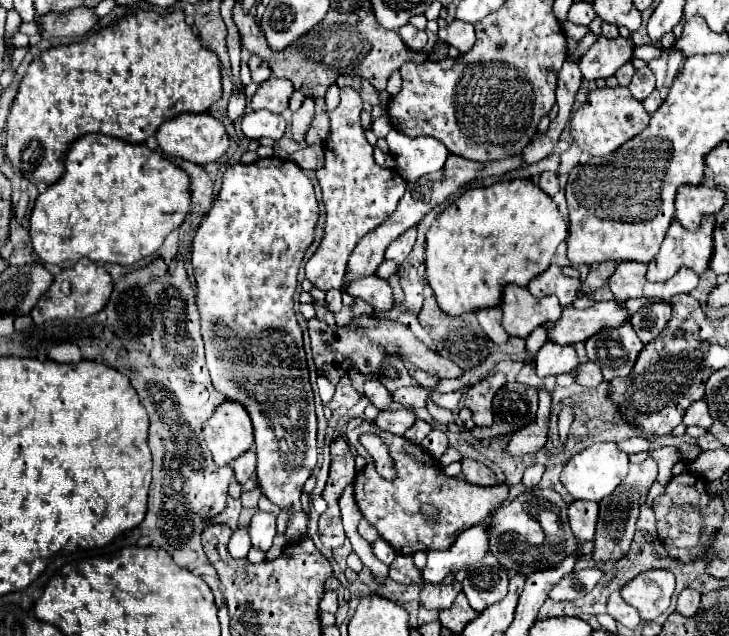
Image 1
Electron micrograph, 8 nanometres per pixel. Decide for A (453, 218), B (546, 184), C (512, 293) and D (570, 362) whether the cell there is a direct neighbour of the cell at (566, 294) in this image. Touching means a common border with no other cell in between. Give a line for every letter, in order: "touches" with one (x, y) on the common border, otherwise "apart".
A: touches (540, 273)
B: apart
C: touches (545, 296)
D: apart

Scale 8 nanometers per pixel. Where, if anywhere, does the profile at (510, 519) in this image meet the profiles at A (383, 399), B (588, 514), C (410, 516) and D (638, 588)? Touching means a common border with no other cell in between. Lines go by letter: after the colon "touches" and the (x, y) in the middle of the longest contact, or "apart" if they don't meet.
A: apart
B: touches (571, 528)
C: touches (494, 511)
D: apart

